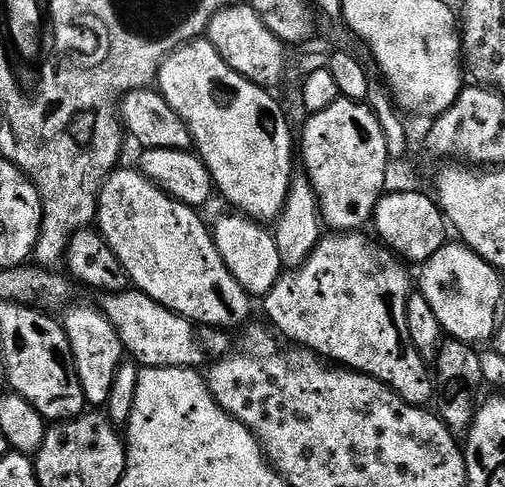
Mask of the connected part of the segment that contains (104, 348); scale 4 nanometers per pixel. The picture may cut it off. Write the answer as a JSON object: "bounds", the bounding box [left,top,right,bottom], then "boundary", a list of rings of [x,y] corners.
{"bounds":[64,305,124,408],"boundary":[[[97,305],[74,306],[64,317],[68,344],[76,364],[80,388],[87,403],[94,408],[105,407],[108,396],[112,396],[112,384],[116,381],[116,372],[124,361],[124,347],[116,328],[107,320]]]}

